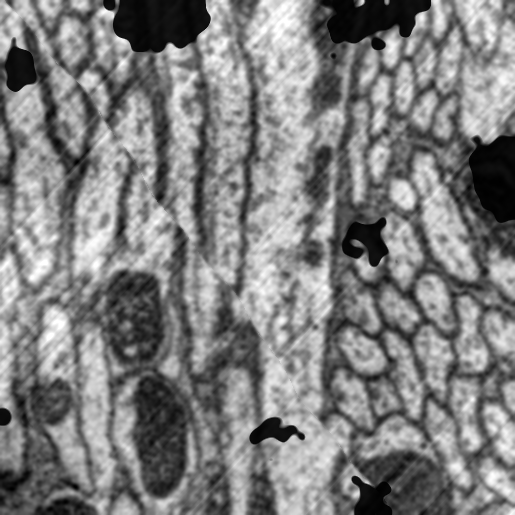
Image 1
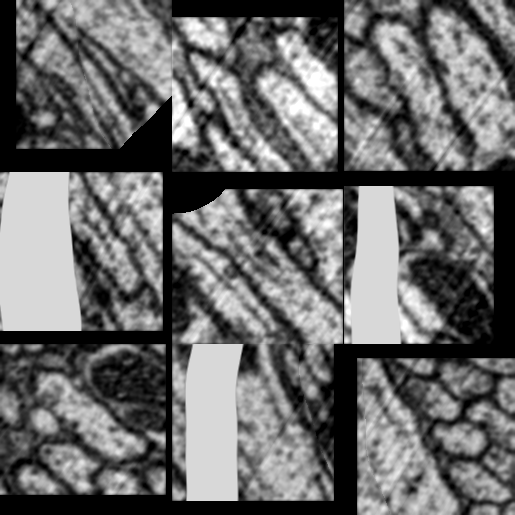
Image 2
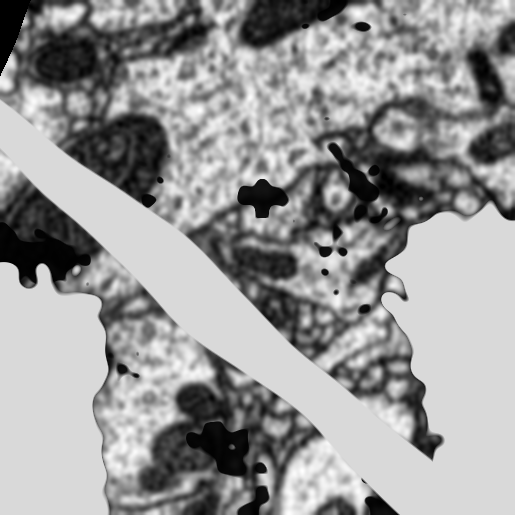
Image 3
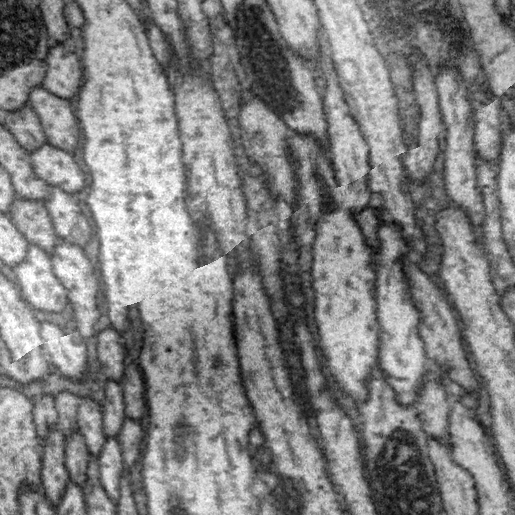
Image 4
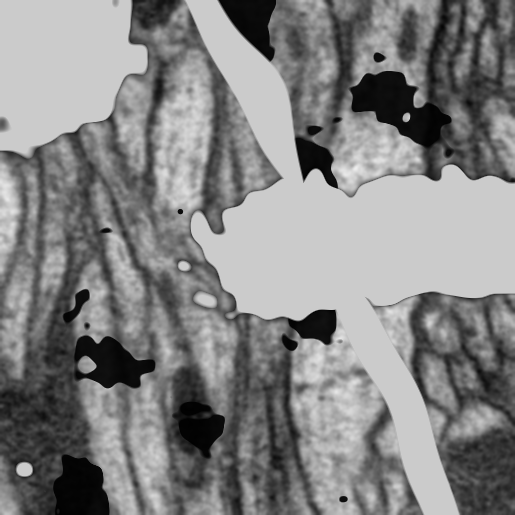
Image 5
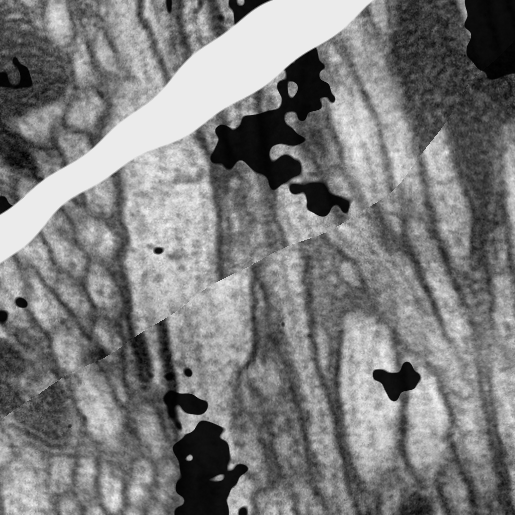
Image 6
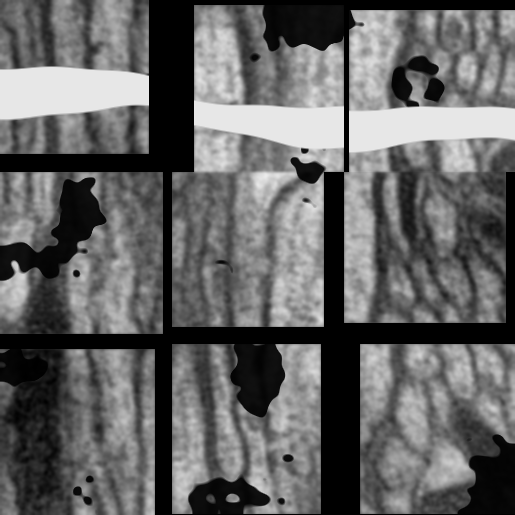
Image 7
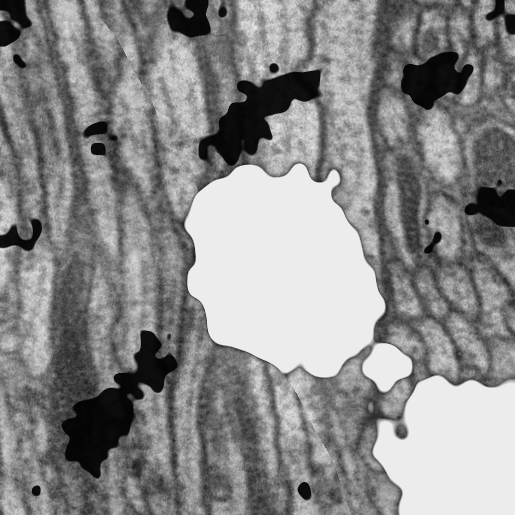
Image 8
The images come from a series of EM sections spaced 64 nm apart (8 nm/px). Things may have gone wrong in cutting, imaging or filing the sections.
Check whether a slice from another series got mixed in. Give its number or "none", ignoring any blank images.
3

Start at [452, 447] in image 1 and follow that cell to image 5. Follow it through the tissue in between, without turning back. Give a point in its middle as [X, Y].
[514, 390]

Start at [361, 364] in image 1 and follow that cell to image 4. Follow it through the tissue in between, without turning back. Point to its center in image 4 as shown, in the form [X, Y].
[53, 166]

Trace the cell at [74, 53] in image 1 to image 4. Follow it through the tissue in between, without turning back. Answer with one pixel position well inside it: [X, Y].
[433, 406]

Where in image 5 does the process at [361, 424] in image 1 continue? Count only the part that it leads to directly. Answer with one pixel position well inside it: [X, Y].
[435, 381]

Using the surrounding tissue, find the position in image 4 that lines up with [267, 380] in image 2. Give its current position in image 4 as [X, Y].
[160, 429]

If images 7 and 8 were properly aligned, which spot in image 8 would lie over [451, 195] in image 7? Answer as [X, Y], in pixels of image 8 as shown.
[453, 209]

